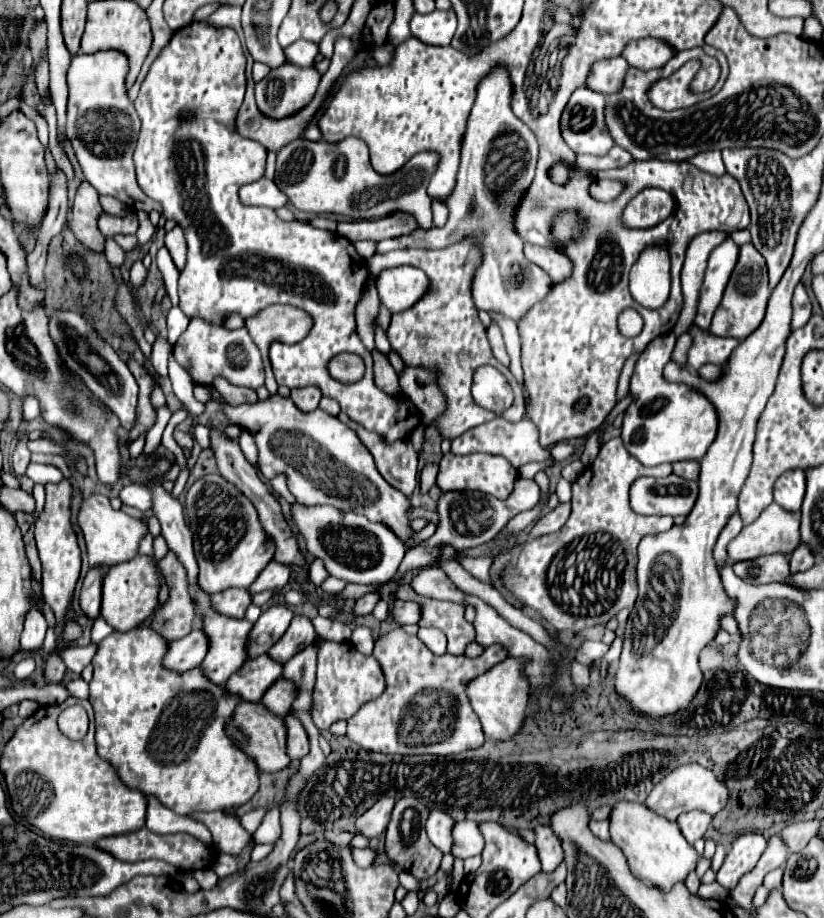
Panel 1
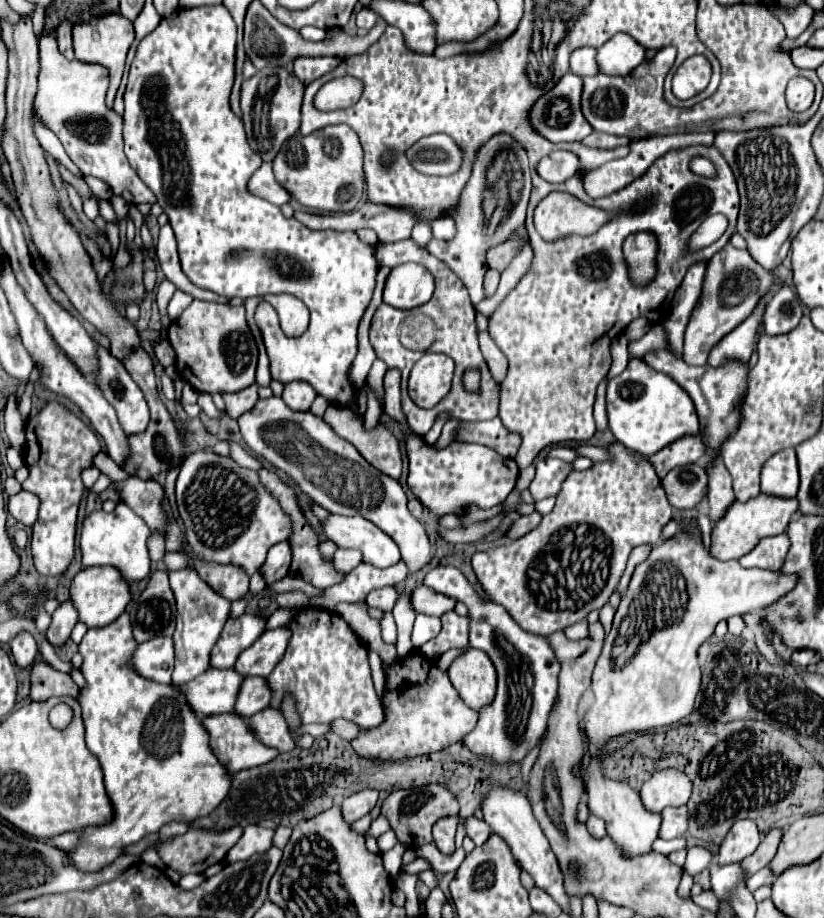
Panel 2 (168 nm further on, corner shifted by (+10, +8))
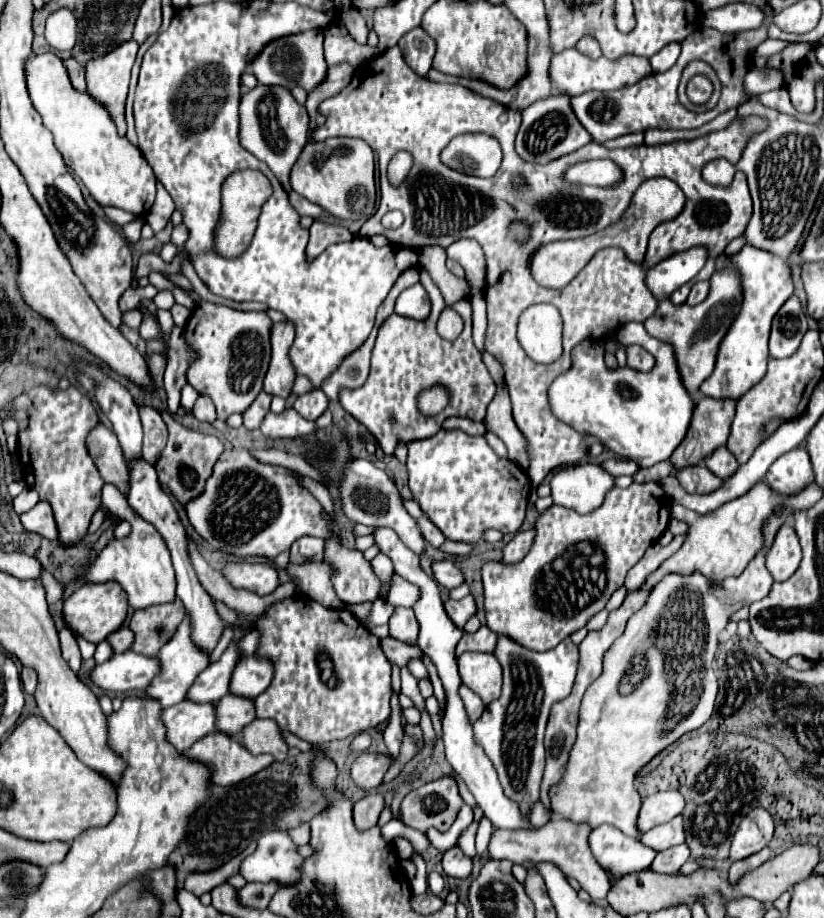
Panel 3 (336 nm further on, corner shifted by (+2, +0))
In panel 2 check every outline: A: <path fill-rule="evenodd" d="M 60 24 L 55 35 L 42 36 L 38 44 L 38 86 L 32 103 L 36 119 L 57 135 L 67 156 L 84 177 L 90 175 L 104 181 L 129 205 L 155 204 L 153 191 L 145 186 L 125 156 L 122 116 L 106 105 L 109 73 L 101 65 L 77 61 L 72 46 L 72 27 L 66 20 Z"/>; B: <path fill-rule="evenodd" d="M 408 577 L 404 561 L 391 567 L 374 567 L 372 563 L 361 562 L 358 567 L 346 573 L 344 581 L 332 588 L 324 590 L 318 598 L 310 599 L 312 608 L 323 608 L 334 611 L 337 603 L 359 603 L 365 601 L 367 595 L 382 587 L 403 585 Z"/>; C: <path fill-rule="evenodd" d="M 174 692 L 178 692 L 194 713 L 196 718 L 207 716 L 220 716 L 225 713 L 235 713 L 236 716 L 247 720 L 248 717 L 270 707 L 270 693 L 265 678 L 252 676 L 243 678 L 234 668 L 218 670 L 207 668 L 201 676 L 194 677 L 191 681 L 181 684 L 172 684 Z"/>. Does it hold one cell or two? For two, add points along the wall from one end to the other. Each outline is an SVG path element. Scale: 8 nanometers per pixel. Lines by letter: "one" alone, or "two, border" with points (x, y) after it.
A: two, border (55, 35), (57, 48), (68, 59), (74, 58)
B: one
C: two, border (244, 678), (237, 690), (232, 711)

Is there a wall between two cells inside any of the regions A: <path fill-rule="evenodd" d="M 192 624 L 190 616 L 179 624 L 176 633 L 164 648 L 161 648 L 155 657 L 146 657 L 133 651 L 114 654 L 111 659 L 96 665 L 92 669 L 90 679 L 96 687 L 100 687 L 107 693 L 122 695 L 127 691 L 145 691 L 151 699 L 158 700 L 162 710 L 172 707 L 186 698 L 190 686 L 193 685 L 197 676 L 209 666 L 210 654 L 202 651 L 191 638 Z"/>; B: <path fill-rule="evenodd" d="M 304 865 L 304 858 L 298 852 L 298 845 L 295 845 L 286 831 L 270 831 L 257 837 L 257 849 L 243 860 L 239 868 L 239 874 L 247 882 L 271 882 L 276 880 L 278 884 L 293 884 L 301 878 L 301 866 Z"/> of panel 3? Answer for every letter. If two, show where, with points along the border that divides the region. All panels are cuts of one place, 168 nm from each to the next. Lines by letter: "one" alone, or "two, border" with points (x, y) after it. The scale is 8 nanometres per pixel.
A: two, border (157, 656), (160, 662), (160, 669), (145, 687), (145, 690)
B: one

